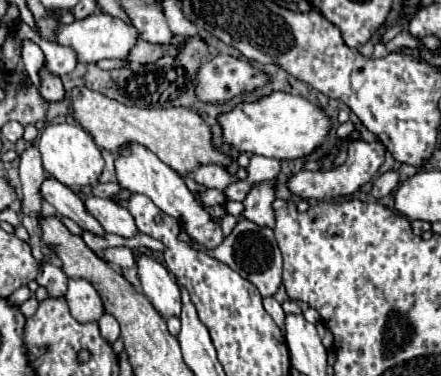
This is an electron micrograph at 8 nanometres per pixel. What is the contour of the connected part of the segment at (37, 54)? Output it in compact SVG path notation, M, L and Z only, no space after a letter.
M22 39L22 65L28 71L28 75L30 75L34 85L40 85L38 71L42 67L42 63L44 63L42 49L34 41L30 41L30 39Z

